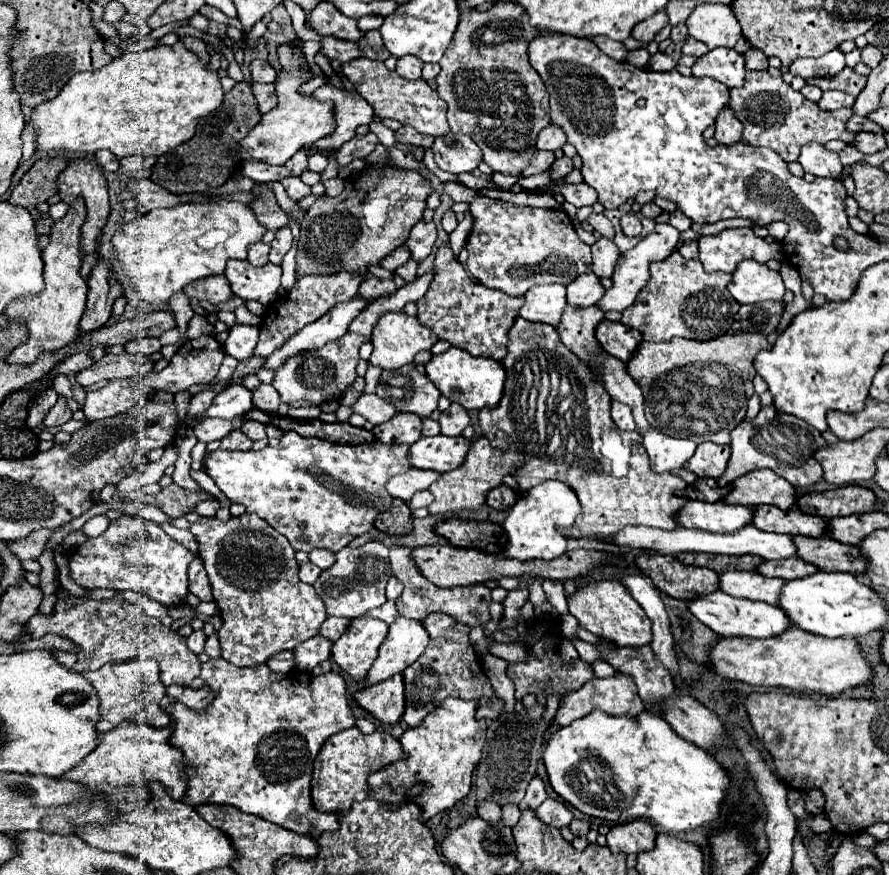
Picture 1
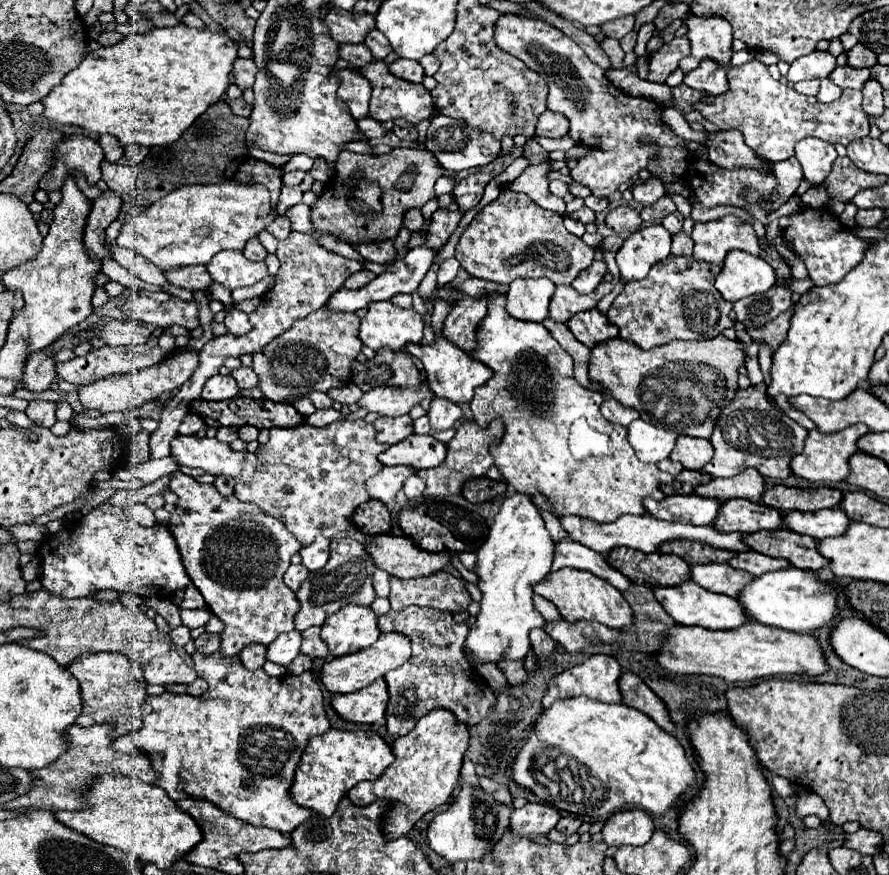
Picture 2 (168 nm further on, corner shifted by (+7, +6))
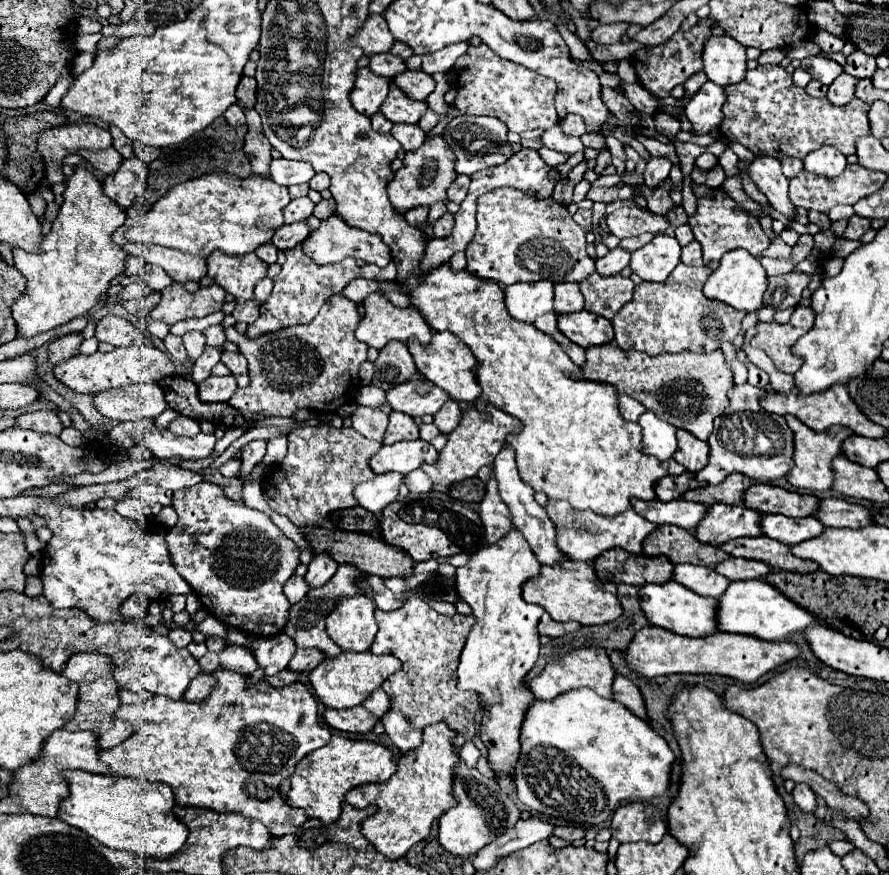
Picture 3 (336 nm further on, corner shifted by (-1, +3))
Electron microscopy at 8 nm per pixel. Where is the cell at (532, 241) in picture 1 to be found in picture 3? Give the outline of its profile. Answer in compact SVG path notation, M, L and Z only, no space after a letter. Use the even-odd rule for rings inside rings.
M498 188L486 192L478 200L476 208L476 234L466 248L468 266L466 270L482 280L494 280L502 286L516 282L536 282L536 280L552 280L556 282L582 282L588 274L594 272L594 262L586 254L586 230L582 230L570 216L564 204L554 198L534 198L516 188Z

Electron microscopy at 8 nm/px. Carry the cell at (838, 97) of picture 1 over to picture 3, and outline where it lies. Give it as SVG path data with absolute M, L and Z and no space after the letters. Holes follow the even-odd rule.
M840 74L830 86L828 86L828 100L836 106L844 106L854 98L854 88L856 88L856 78L850 74Z

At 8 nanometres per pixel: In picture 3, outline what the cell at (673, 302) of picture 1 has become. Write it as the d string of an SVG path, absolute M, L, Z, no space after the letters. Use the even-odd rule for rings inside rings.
M678 264L666 282L638 284L634 290L632 302L628 302L612 320L616 344L622 350L638 350L638 352L646 352L650 356L658 356L658 354L666 354L666 352L684 352L684 350L704 354L704 352L716 350L720 346L720 342L724 342L724 340L732 342L740 334L740 322L746 316L746 312L728 308L728 304L722 304L718 300L708 300L702 294L702 286L708 280L710 272L712 270L706 266L704 268L690 268L690 266Z

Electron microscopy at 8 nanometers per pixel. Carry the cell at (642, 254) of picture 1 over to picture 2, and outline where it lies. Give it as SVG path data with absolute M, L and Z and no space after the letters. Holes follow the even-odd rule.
M662 225L642 227L630 233L616 253L620 279L624 283L644 279L650 267L670 255L672 235Z

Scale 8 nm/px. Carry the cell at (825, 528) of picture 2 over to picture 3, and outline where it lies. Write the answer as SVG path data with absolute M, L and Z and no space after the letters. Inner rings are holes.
M764 514L760 518L760 528L762 528L764 536L778 540L782 544L788 544L788 546L814 538L814 536L822 534L822 530L824 530L824 526L818 520L812 520L812 516L788 518L788 516L780 516L780 514Z

